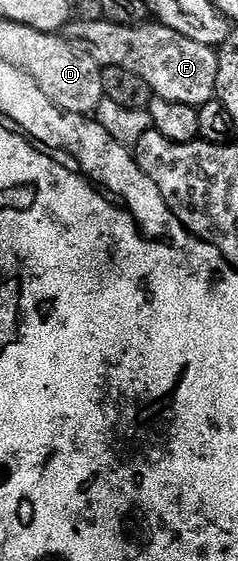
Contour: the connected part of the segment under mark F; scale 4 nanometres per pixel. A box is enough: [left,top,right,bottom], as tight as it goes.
[66,19,218,106]

